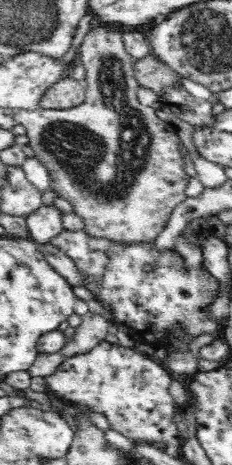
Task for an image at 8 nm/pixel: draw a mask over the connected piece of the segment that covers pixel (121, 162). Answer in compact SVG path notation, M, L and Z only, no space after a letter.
M93 25L83 37L81 47L79 47L79 59L85 67L85 95L84 100L76 106L70 108L53 108L41 109L35 107L33 109L23 109L16 111L16 121L22 124L26 129L26 135L29 138L28 145L34 151L36 157L49 171L51 176L51 189L55 191L57 196L67 200L74 208L74 213L85 221L85 232L89 232L94 237L106 237L116 241L116 243L153 243L155 239L162 233L164 226L168 223L173 209L185 201L188 197L185 194L187 183L189 182L189 175L185 173L185 147L181 137L177 135L177 131L169 124L159 119L155 113L156 107L149 107L143 105L138 98L137 88L138 83L135 79L134 60L127 53L125 49L121 27L105 27L104 25Z

